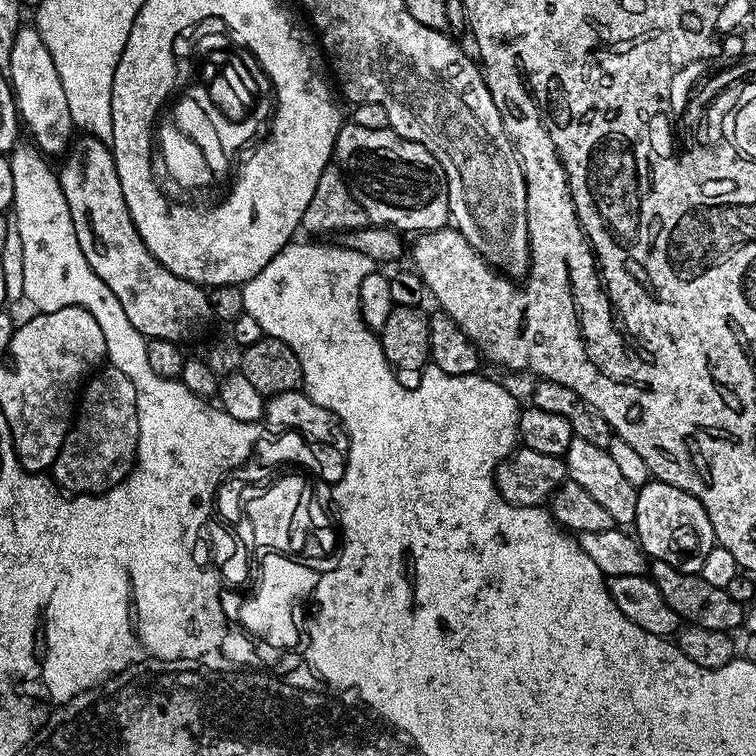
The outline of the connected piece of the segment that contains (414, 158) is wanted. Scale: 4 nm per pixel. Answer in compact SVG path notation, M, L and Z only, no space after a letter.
M348 122L336 139L334 160L344 173L350 194L373 225L419 234L449 223L448 183L438 158L426 146L402 138L389 127L366 130L366 126Z

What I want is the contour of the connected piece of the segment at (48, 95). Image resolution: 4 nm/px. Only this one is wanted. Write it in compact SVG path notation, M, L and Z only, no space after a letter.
M21 26L16 29L6 65L6 75L16 101L19 119L26 132L32 135L31 143L49 157L56 156L59 152L67 153L74 140L70 106L66 103L66 90L62 90L62 78L58 78L54 58L50 50L46 50L46 42L42 42L36 27Z

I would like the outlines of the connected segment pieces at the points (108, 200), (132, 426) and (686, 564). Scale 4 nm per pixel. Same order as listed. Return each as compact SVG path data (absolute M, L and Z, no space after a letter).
M89 135L80 139L75 141L67 157L68 172L61 171L58 177L66 206L70 206L70 218L74 218L74 234L78 234L78 246L82 246L86 262L90 262L90 270L94 270L94 274L98 274L98 278L110 286L114 298L122 302L122 310L126 310L126 317L134 330L141 332L148 340L185 342L191 336L198 335L212 320L208 292L186 278L178 278L178 274L170 274L166 266L153 258L130 218L130 210L126 210L126 198L122 198L122 182L118 182L118 170L111 147L105 141L95 140Z
M111 366L99 369L83 385L62 450L54 465L54 480L68 494L110 492L131 473L138 446L138 406L134 382Z
M652 478L636 494L634 535L652 560L661 560L680 572L699 573L706 554L716 544L716 535L700 496L691 496L678 486Z

